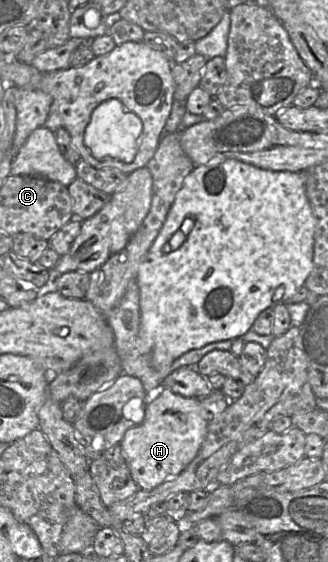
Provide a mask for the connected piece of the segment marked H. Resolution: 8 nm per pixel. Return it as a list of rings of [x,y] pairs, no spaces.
[[[164,389],[158,397],[145,405],[145,415],[142,422],[129,428],[119,444],[132,478],[139,489],[150,490],[177,476],[196,457],[205,440],[209,422],[202,416],[199,398],[184,397],[175,394],[170,389]]]

